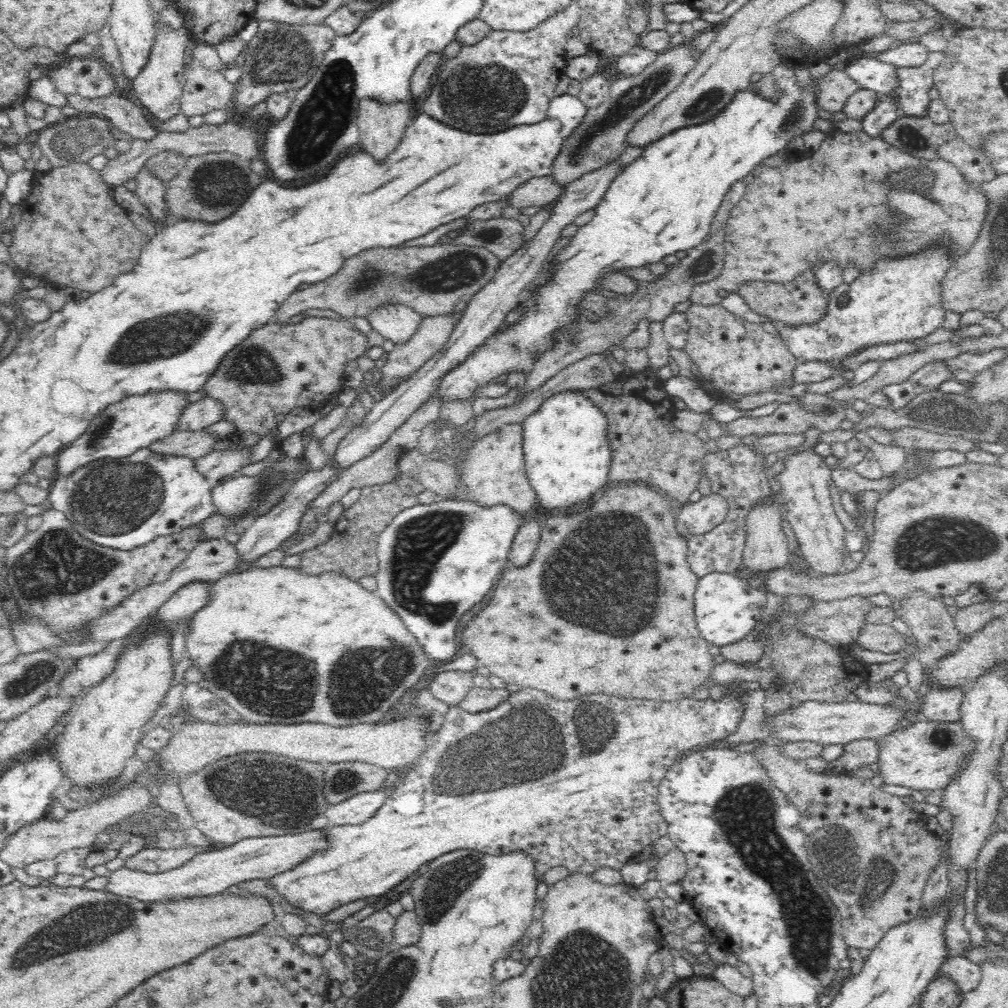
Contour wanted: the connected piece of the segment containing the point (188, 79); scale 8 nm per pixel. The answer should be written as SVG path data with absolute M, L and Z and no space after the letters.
M194 60L185 70L180 111L189 118L224 110L233 100L235 89L236 85L228 82L223 72L206 69Z

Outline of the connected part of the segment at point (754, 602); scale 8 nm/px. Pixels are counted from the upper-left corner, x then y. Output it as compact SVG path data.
M711 572L699 577L696 591L696 623L702 637L712 645L726 646L752 634L762 618L767 603L763 588L754 588L736 574Z

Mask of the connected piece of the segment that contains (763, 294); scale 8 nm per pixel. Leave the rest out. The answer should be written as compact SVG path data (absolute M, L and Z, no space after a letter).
M808 269L803 275L789 283L744 283L740 290L748 306L754 312L769 316L772 320L782 320L788 325L811 325L822 320L827 313L829 297L814 283L815 269Z

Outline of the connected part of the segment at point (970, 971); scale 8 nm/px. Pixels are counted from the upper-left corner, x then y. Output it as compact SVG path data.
M948 956L939 968L937 977L952 979L958 987L958 994L974 990L981 979L981 967L972 963L965 956Z

